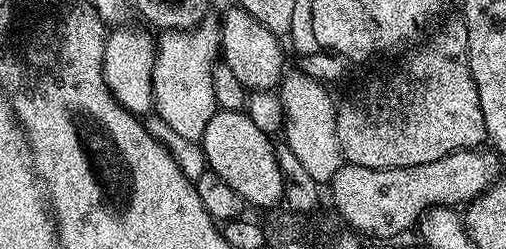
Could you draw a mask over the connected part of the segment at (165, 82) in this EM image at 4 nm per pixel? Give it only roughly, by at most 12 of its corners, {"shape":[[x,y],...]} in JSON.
{"shape":[[221,28],[161,31],[153,111],[200,140],[215,110]]}

